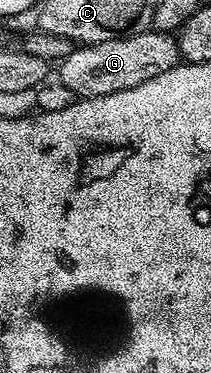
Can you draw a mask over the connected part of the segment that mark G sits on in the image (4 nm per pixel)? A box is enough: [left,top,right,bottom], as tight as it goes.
[55,31,178,99]

